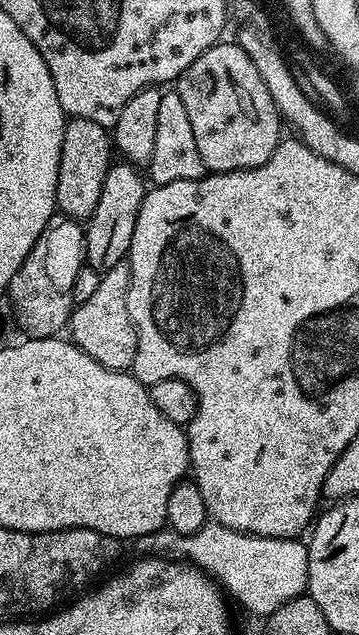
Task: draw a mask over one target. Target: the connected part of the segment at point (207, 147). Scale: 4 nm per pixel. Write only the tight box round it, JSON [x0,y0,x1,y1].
[176,43,282,173]

